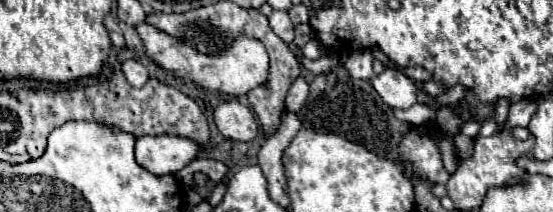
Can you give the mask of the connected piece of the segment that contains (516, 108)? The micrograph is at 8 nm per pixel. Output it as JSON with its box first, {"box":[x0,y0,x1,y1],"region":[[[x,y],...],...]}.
{"box":[503,98,537,130],"region":[[[525,98],[525,100],[519,100],[519,102],[511,104],[511,110],[507,114],[503,130],[513,130],[517,126],[527,128],[527,124],[529,124],[531,114],[535,112],[535,108],[537,108],[537,102],[531,100],[531,98]]]}

